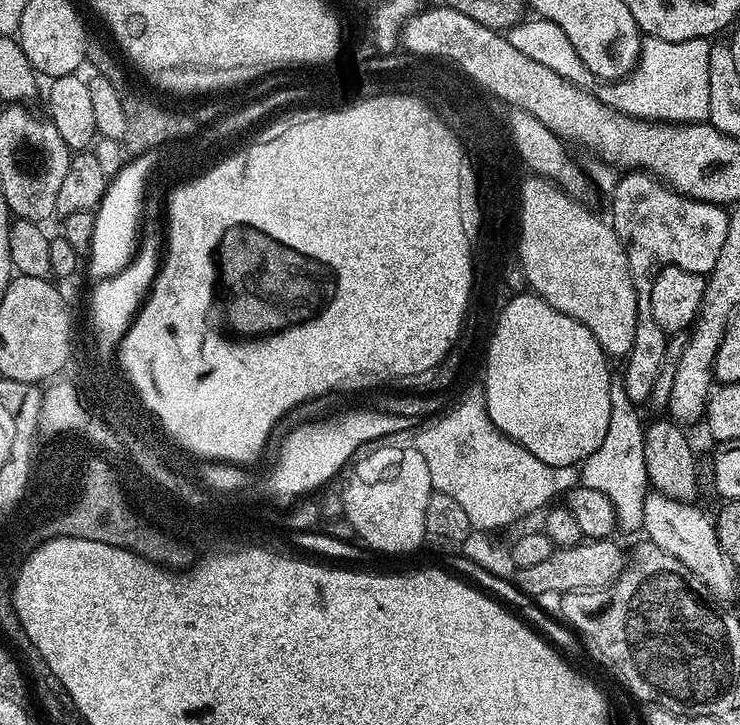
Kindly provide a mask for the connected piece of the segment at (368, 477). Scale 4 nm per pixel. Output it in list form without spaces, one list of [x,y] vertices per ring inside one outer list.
[[[394,442],[373,443],[351,461],[346,472],[348,477],[340,488],[344,500],[343,519],[353,533],[357,537],[360,535],[376,552],[412,552],[426,540],[426,502],[430,502],[434,489],[430,482],[430,470],[426,470],[426,458],[418,454],[416,447],[390,443]]]

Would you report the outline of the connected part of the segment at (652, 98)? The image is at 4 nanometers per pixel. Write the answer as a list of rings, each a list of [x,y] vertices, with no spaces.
[[[653,36],[641,37],[639,61],[635,70],[622,80],[603,82],[595,77],[583,80],[580,86],[616,112],[626,113],[638,120],[655,120],[657,123],[705,123],[710,114],[710,52],[709,39],[687,39],[683,42],[666,42]]]

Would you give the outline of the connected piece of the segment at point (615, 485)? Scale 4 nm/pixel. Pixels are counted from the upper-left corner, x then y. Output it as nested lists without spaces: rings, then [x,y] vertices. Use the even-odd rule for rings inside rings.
[[[612,373],[610,380],[610,421],[607,427],[606,437],[602,445],[585,459],[579,469],[579,483],[581,487],[597,490],[609,498],[614,506],[617,529],[624,532],[638,532],[644,525],[645,498],[650,491],[648,471],[645,464],[645,436],[644,422],[641,422],[638,414],[638,406],[626,392],[625,378],[623,373]]]

